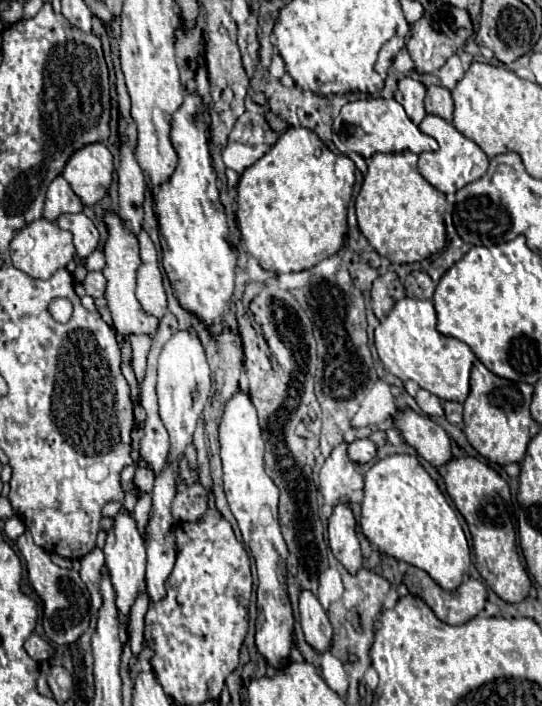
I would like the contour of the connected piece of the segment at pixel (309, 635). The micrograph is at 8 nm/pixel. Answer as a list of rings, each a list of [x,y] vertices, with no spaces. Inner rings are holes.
[[[309,590],[299,592],[299,612],[301,612],[301,628],[305,632],[307,642],[317,652],[329,650],[331,638],[333,638],[333,628],[329,624],[327,612],[323,610],[319,600]]]

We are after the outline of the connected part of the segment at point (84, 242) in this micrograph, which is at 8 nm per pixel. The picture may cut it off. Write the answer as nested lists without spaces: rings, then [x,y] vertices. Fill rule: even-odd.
[[[65,214],[57,220],[57,226],[61,230],[67,230],[73,234],[73,246],[75,246],[75,258],[87,260],[89,254],[99,246],[99,232],[95,224],[83,214]]]

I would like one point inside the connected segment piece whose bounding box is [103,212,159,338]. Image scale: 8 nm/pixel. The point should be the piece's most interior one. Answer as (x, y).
(120, 251)

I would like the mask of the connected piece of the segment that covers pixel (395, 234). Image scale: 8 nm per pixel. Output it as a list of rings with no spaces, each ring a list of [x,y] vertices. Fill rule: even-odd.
[[[401,152],[401,154],[375,154],[367,160],[369,172],[365,174],[361,192],[355,200],[357,208],[357,222],[361,234],[369,240],[369,244],[377,250],[379,256],[389,258],[397,264],[407,262],[421,262],[439,250],[447,243],[447,234],[456,234],[457,228],[453,216],[447,210],[447,201],[444,194],[433,188],[417,170],[417,154]]]

